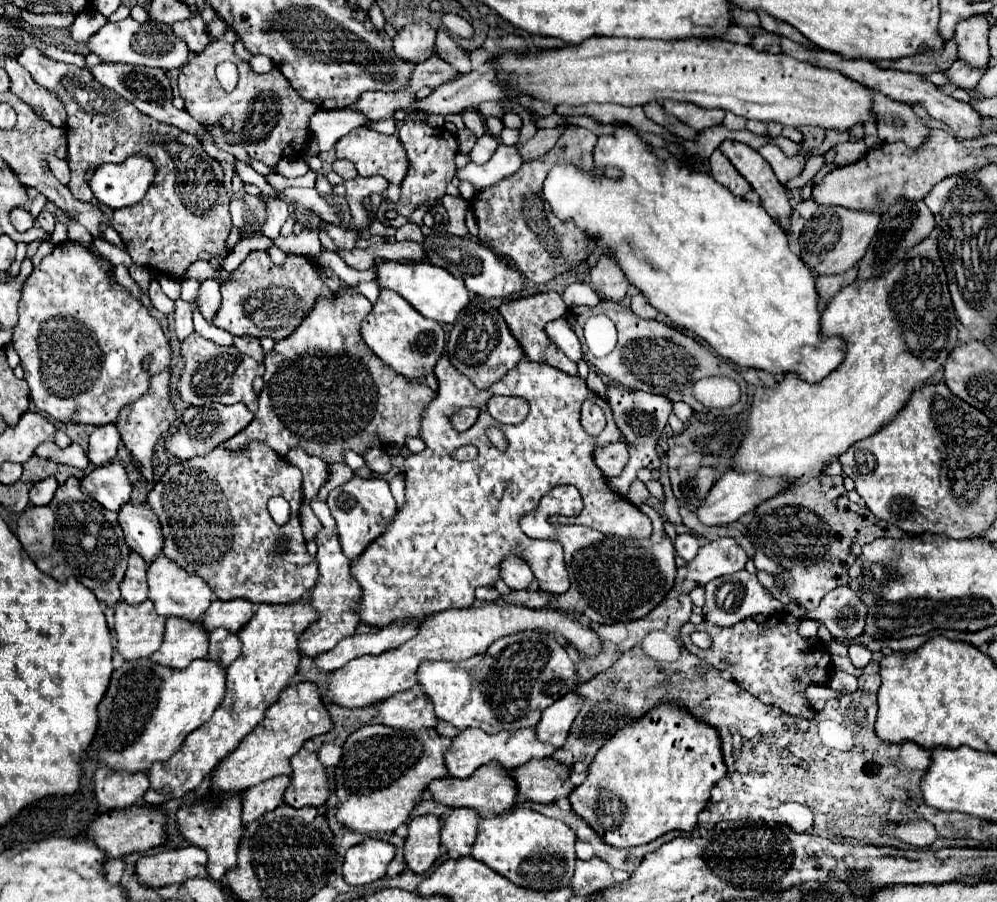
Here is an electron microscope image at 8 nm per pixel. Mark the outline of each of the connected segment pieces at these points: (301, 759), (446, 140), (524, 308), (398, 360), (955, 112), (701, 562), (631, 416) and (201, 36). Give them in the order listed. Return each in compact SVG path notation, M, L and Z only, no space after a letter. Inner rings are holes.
M301 748L291 758L293 782L285 790L285 802L293 808L303 806L323 806L329 800L329 780L325 774L325 766L319 762L315 752Z
M405 120L399 128L399 140L407 150L409 172L401 182L401 198L395 202L395 212L401 216L411 216L419 204L445 196L445 188L457 172L455 156L459 152L459 144L457 138L445 128L431 128L421 120Z
M555 290L503 302L499 306L499 312L507 320L513 336L519 340L519 344L523 348L523 356L527 360L531 360L531 362L547 362L553 368L559 368L559 370L563 370L563 372L567 372L571 376L577 376L577 364L573 360L565 358L565 354L561 354L561 350L557 350L557 346L553 346L553 342L549 342L549 338L545 334L545 324L559 318L559 316L563 316L567 312L565 302L561 300L561 296Z
M381 290L379 300L373 304L373 310L361 324L361 336L385 364L411 380L431 374L445 346L443 328L437 322L417 314L417 310L405 304L405 300L391 290Z
M781 38L781 48L787 56L791 58L797 58L797 60L803 60L803 62L809 62L813 66L819 66L819 68L829 68L829 70L837 70L845 76L849 76L851 80L855 82L861 82L865 86L869 86L871 90L877 90L877 92L883 92L885 96L889 96L891 100L897 100L897 102L903 102L903 104L919 104L927 110L927 114L935 120L943 120L947 126L951 126L951 130L959 136L959 138L979 138L981 132L979 132L979 116L977 112L965 104L965 102L959 102L955 100L953 96L947 96L943 94L935 84L931 84L929 80L925 80L923 76L919 74L911 74L911 72L899 72L899 70L883 70L879 68L877 64L869 62L869 60L845 60L841 58L839 54L831 54L831 52L825 52L825 50L819 50L819 48L807 48L803 44L797 44L789 38Z
M717 538L701 546L695 560L677 570L677 578L695 580L705 586L713 578L729 576L745 568L745 562L747 554L733 538Z
M609 386L607 388L607 402L613 410L613 418L617 428L621 430L623 440L629 444L629 462L621 476L609 478L609 488L617 490L621 496L627 496L629 484L637 478L639 468L649 468L649 470L659 470L659 454L657 454L657 430L663 430L667 426L667 418L671 414L673 402L669 398L661 398L659 394L649 394L641 390L629 390L629 388L619 388L619 386Z
M195 14L189 20L183 22L175 22L173 30L179 38L183 38L189 46L189 50L193 54L199 54L201 50L205 50L205 46L209 44L209 36L207 36L207 24L203 22L203 18L199 14Z

